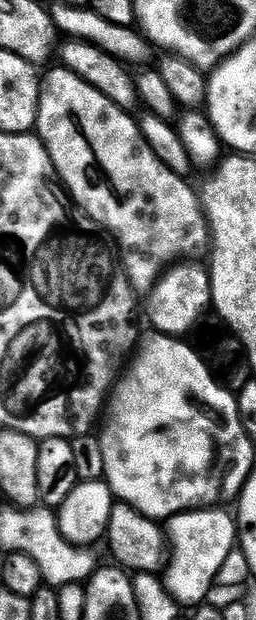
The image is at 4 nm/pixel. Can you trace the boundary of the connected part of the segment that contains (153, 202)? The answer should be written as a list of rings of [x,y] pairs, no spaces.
[[[50,67],[50,72],[44,73],[41,82],[36,135],[44,142],[60,183],[72,203],[78,209],[81,207],[99,227],[106,228],[113,235],[112,243],[119,249],[119,263],[134,293],[148,294],[170,268],[182,262],[196,261],[196,256],[204,252],[206,255],[211,244],[211,233],[209,222],[205,219],[205,209],[201,207],[200,195],[195,188],[193,192],[186,177],[167,170],[167,166],[155,158],[151,146],[147,146],[143,138],[140,123],[132,120],[134,117],[130,113],[115,106],[111,98],[99,94],[95,86],[83,82],[83,78],[68,68],[56,67]]]

